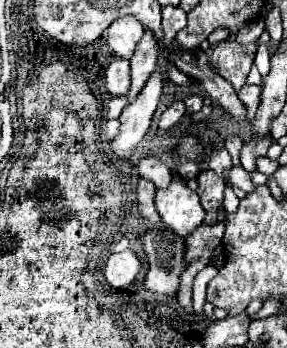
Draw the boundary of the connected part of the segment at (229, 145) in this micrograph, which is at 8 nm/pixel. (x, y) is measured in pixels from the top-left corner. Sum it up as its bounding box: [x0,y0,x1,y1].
[224,134,242,164]

